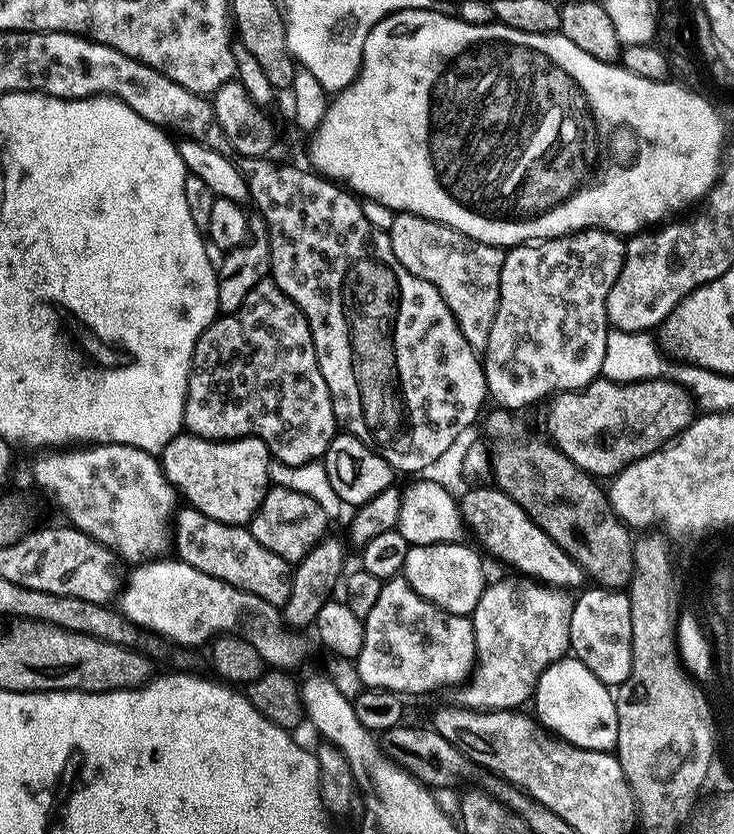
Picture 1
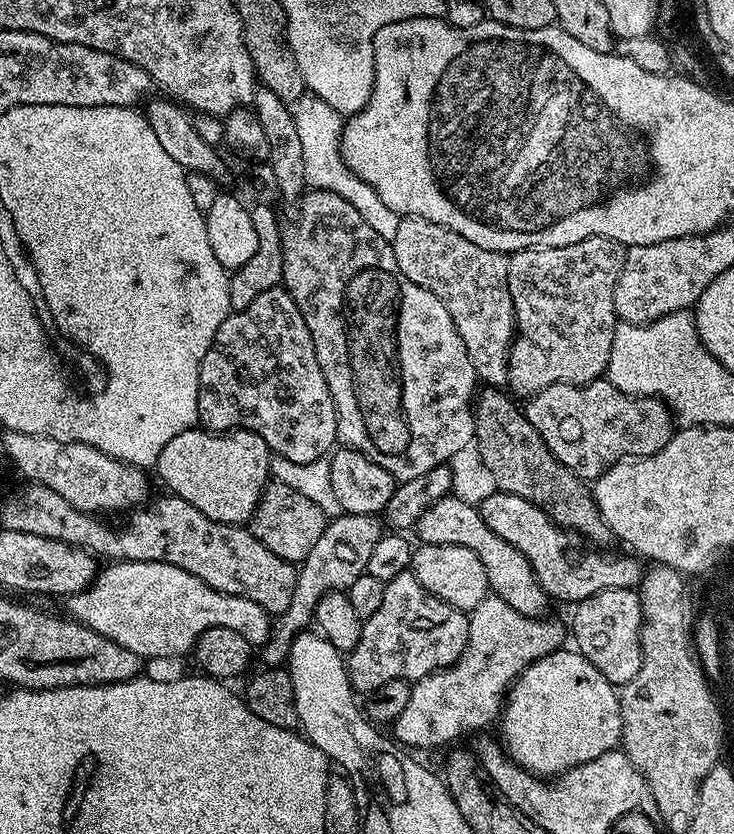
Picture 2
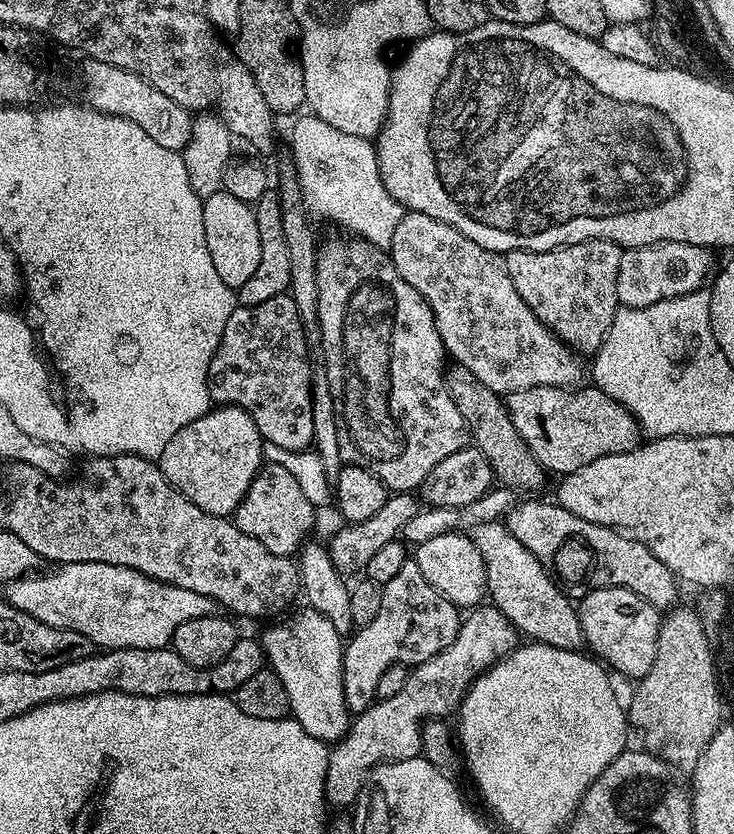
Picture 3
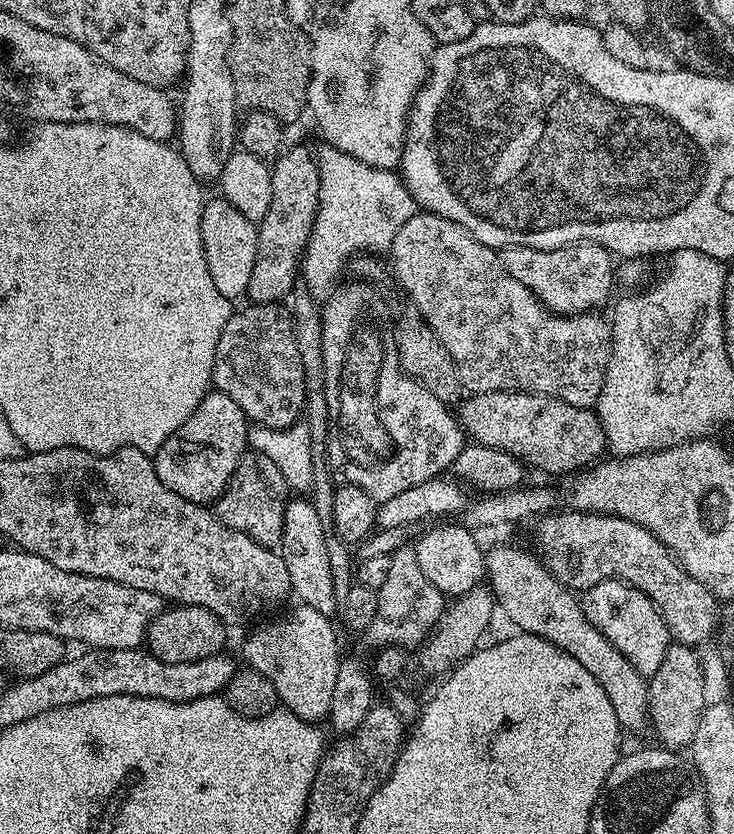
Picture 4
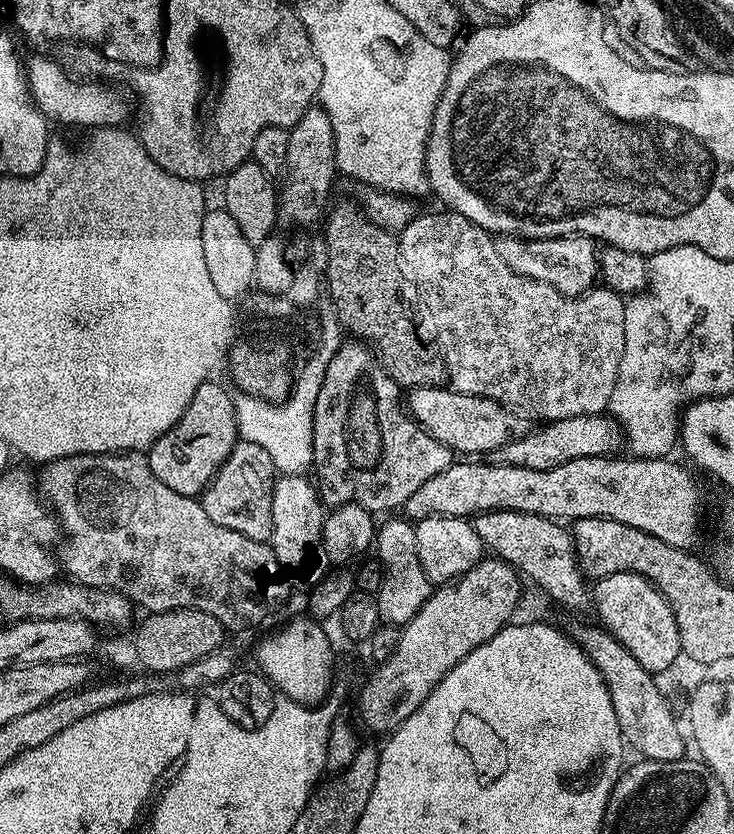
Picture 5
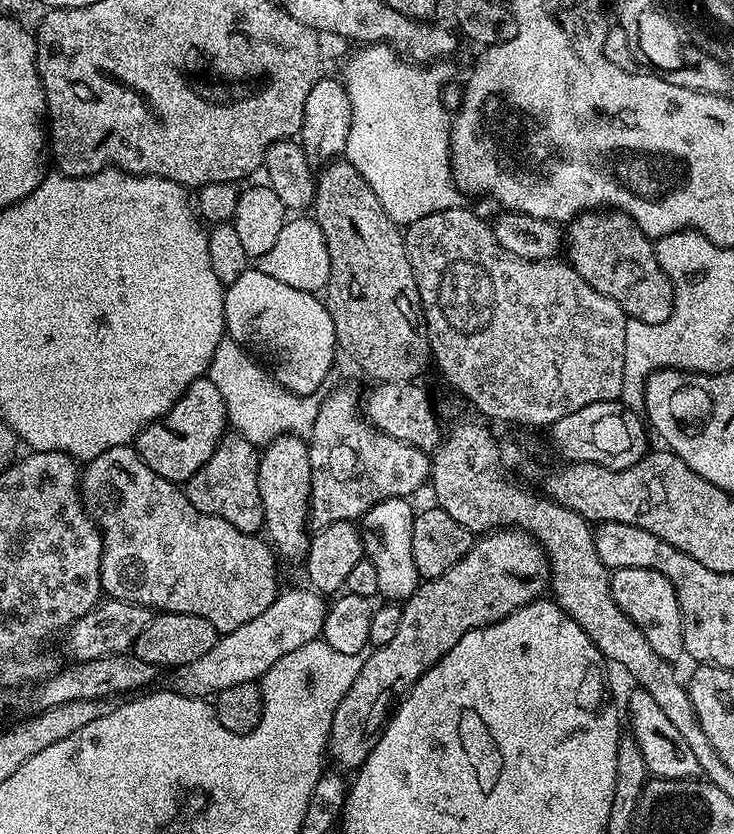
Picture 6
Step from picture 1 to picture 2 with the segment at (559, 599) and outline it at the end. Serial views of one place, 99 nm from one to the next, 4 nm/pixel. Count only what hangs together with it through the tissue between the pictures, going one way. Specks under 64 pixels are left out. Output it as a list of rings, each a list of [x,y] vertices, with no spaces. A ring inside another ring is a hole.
[[[488,595],[486,599],[480,603],[476,608],[471,609],[470,615],[468,616],[468,641],[464,647],[464,653],[457,658],[449,668],[440,668],[437,672],[432,672],[426,678],[415,681],[412,684],[412,693],[410,694],[410,703],[406,705],[402,710],[402,714],[398,714],[396,723],[391,725],[390,732],[393,732],[402,743],[408,748],[440,748],[443,744],[445,746],[451,745],[453,742],[451,740],[456,740],[459,738],[463,732],[473,732],[484,730],[488,723],[495,721],[499,717],[505,703],[506,703],[506,693],[510,685],[522,675],[525,670],[538,658],[542,658],[546,654],[557,651],[561,647],[560,644],[566,640],[566,628],[559,624],[556,620],[548,620],[549,618],[537,618],[534,616],[520,616],[518,610],[514,610],[510,606],[506,606],[506,602],[502,602],[502,598],[497,596]]]

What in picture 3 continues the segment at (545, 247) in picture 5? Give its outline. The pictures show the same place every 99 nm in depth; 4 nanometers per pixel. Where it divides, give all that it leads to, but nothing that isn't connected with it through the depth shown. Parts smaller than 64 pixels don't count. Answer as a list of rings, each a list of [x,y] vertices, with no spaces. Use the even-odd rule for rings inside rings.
[[[587,240],[577,244],[566,244],[562,248],[551,248],[549,252],[525,252],[519,248],[507,253],[504,261],[506,270],[514,282],[514,290],[518,290],[522,302],[526,302],[526,306],[534,310],[537,318],[577,353],[595,354],[602,346],[620,304],[616,287],[621,251],[620,245],[609,240]]]

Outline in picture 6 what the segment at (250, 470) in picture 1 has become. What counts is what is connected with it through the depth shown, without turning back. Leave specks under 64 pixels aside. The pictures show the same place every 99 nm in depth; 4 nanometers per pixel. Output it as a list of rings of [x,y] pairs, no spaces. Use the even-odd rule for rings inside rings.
[[[201,378],[192,383],[180,395],[178,402],[164,417],[154,421],[153,424],[147,424],[138,433],[134,441],[134,447],[142,458],[142,462],[146,462],[146,466],[150,466],[150,470],[154,470],[154,474],[158,474],[162,478],[166,478],[172,481],[173,484],[180,486],[187,482],[207,462],[210,454],[214,454],[218,442],[225,436],[228,427],[226,402],[222,394],[218,392],[214,382],[207,378]]]

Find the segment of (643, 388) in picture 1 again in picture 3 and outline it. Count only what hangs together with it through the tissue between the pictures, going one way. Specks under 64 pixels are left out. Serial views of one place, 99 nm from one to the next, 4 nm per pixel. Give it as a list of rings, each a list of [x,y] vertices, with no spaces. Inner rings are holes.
[[[534,386],[530,390],[507,393],[506,403],[514,430],[518,430],[532,457],[549,473],[567,474],[603,456],[632,452],[641,443],[640,425],[630,412],[602,389],[584,387],[573,390]]]

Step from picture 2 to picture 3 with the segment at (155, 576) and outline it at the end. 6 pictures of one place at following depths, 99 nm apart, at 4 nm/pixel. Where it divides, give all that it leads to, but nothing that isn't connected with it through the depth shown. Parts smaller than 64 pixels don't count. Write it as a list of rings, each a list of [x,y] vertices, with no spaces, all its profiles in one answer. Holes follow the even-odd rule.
[[[74,562],[53,569],[53,572],[37,570],[7,581],[3,585],[3,599],[30,614],[30,618],[38,618],[38,622],[82,634],[100,650],[167,648],[182,622],[210,616],[214,612],[210,598],[126,566]]]

